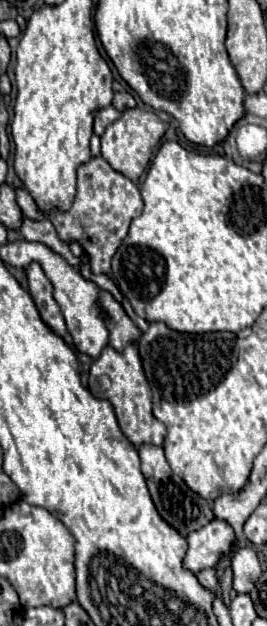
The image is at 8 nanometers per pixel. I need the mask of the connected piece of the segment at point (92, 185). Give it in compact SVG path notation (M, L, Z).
M92 158L90 162L78 168L78 186L76 186L76 200L68 212L54 210L50 212L50 220L60 236L62 242L78 242L82 250L90 258L92 274L108 274L110 260L116 254L116 248L128 234L130 222L140 216L140 208L144 202L140 200L138 186L122 176L120 172L112 170L112 166L102 158Z

